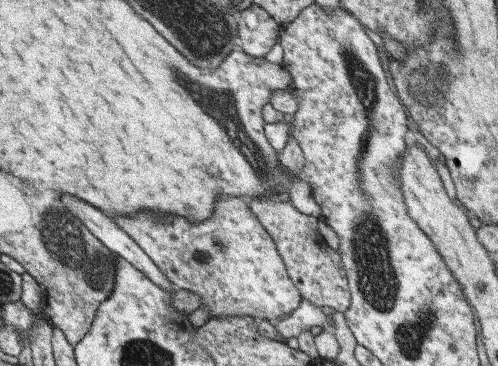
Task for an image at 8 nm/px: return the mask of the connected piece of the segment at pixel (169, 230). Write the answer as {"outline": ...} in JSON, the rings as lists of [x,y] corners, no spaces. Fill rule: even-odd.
{"outline":[[[222,196],[214,205],[213,210],[213,215],[201,222],[195,222],[195,224],[191,224],[191,222],[189,220],[185,220],[183,216],[163,216],[163,214],[145,214],[145,212],[139,212],[139,214],[135,214],[135,216],[131,216],[131,218],[123,218],[123,216],[119,216],[119,218],[111,218],[111,220],[122,232],[125,232],[157,265],[157,268],[159,268],[159,270],[164,273],[170,281],[172,281],[175,289],[189,290],[189,292],[193,292],[193,294],[201,296],[201,299],[198,300],[200,303],[200,307],[198,308],[205,310],[209,317],[225,319],[231,316],[249,316],[256,318],[256,320],[266,319],[268,321],[276,321],[283,316],[289,315],[300,304],[301,294],[298,292],[297,286],[290,280],[281,254],[276,250],[269,234],[265,232],[262,225],[257,221],[257,218],[250,212],[250,209],[246,205],[246,201],[241,200],[238,197]]]}

